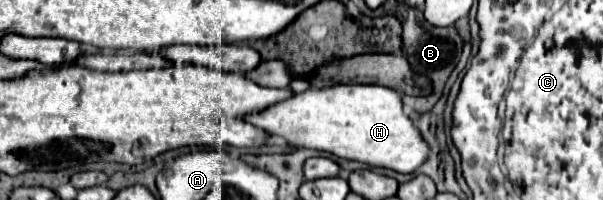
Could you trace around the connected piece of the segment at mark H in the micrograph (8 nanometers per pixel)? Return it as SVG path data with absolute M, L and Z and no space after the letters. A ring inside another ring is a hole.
M336 84L328 88L308 88L256 114L248 114L244 120L266 134L282 136L292 148L322 150L344 160L390 168L402 174L410 174L428 158L426 142L422 142L414 122L402 112L400 92L384 86Z

